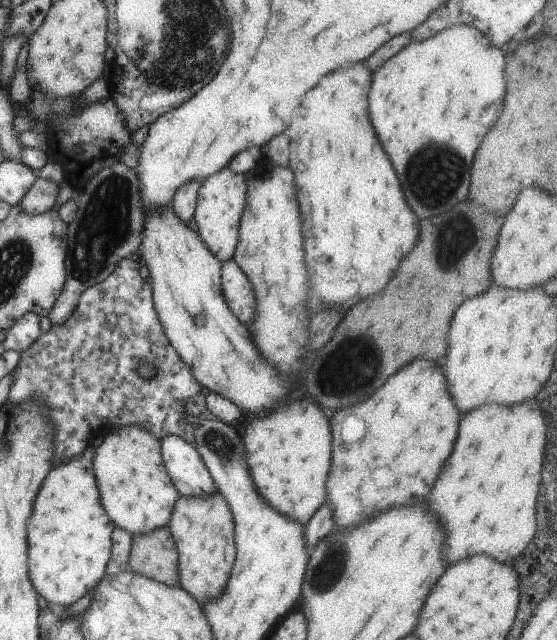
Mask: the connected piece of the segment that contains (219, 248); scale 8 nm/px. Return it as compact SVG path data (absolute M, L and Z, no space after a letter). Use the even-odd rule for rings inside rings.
M224 167L202 180L197 190L193 214L197 235L202 239L206 248L222 263L231 258L237 243L239 220L245 205L246 189L245 176Z

